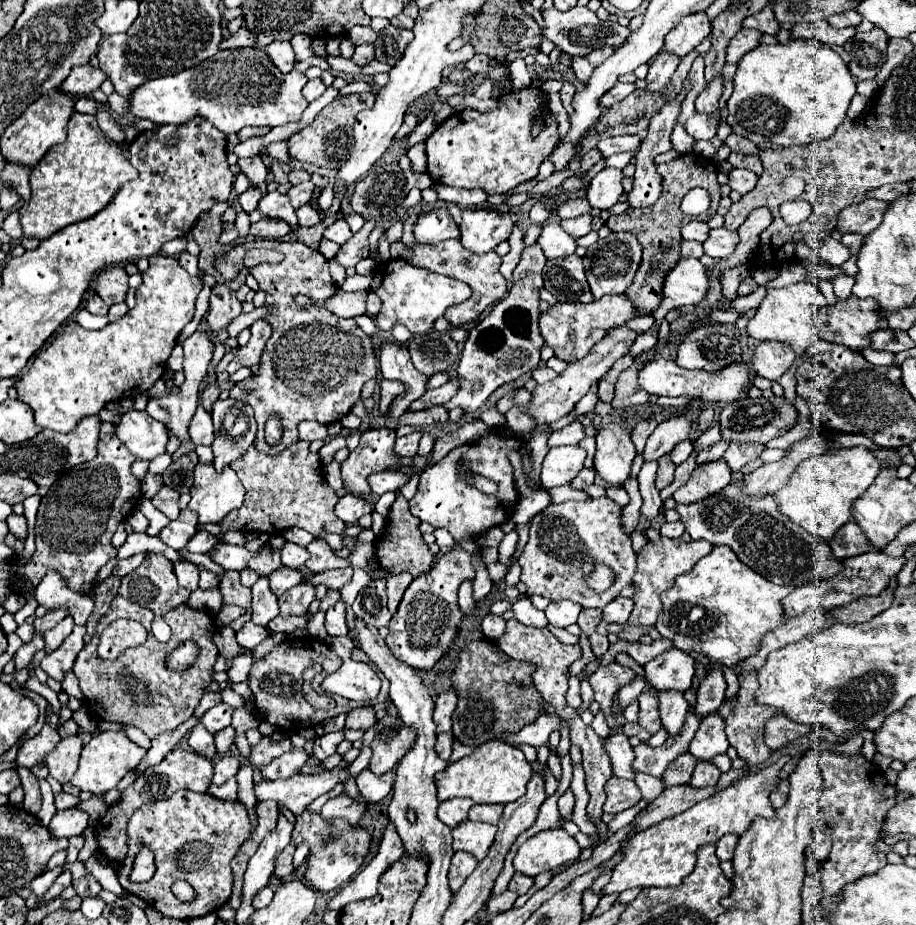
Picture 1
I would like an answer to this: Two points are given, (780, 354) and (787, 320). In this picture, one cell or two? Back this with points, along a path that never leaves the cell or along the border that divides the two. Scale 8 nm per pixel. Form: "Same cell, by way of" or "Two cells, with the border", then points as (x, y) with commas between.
Two cells, with the border (762, 341), (783, 343), (791, 347), (795, 353), (792, 366), (778, 382)

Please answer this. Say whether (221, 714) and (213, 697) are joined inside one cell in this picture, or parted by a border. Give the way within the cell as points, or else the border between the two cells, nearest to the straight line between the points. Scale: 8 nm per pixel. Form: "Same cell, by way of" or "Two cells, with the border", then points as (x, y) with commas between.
Two cells, with the border (202, 718), (202, 715), (208, 709), (222, 702)

